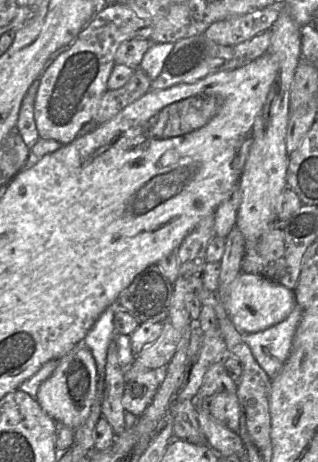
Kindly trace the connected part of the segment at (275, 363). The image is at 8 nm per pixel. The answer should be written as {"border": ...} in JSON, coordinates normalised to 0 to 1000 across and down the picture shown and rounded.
{"border":[[[928,662],[906,686],[881,699],[827,716],[761,721],[764,738],[852,823],[881,807],[915,764],[950,673],[940,662]]]}

